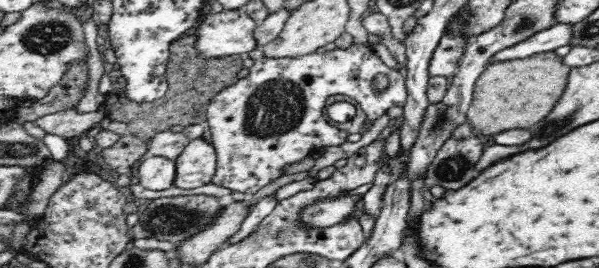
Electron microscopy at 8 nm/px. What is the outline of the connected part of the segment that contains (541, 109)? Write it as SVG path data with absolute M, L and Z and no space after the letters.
M556 52L535 53L487 64L475 81L473 100L466 113L470 127L484 135L494 135L504 129L532 127L552 111L566 89L572 68Z

